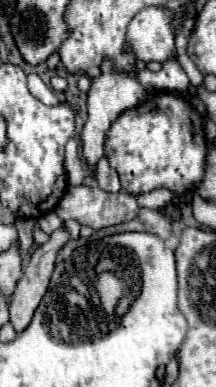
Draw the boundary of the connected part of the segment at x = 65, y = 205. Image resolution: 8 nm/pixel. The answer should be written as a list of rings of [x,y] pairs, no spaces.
[[[68,187],[54,209],[64,221],[76,219],[80,225],[104,229],[134,219],[140,213],[138,201],[128,193],[106,193],[98,187]]]

